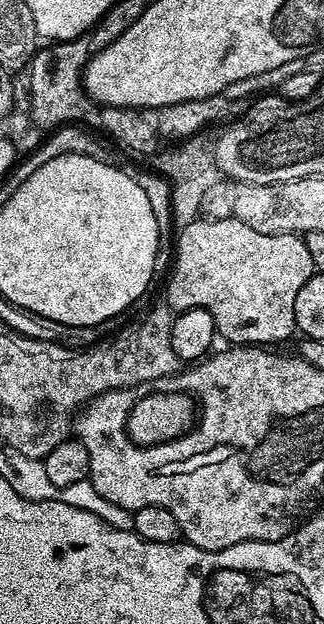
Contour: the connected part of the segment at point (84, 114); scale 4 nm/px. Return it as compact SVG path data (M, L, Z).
M84 35L77 39L60 40L49 46L40 46L33 55L27 74L31 93L31 117L39 128L51 131L64 125L84 123L86 126L95 127L100 124L98 110L91 107L89 97L80 88L90 49L90 36Z

